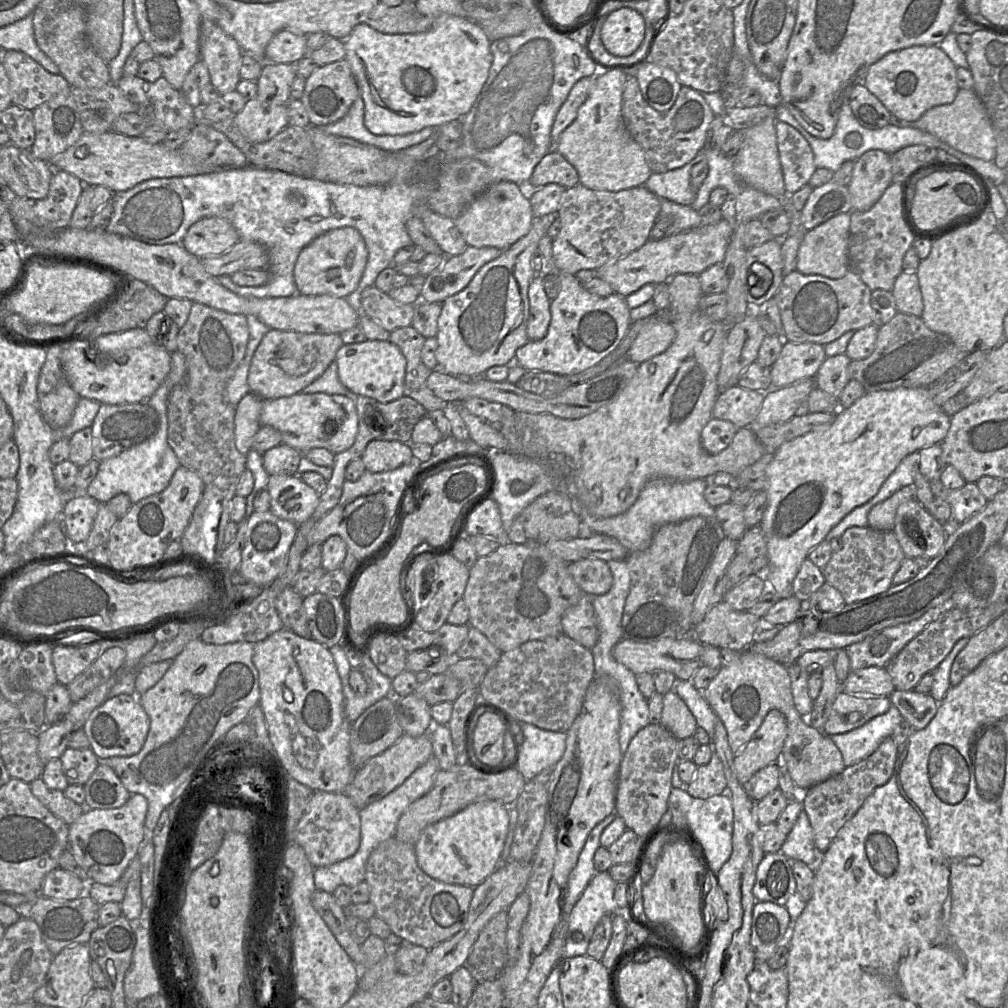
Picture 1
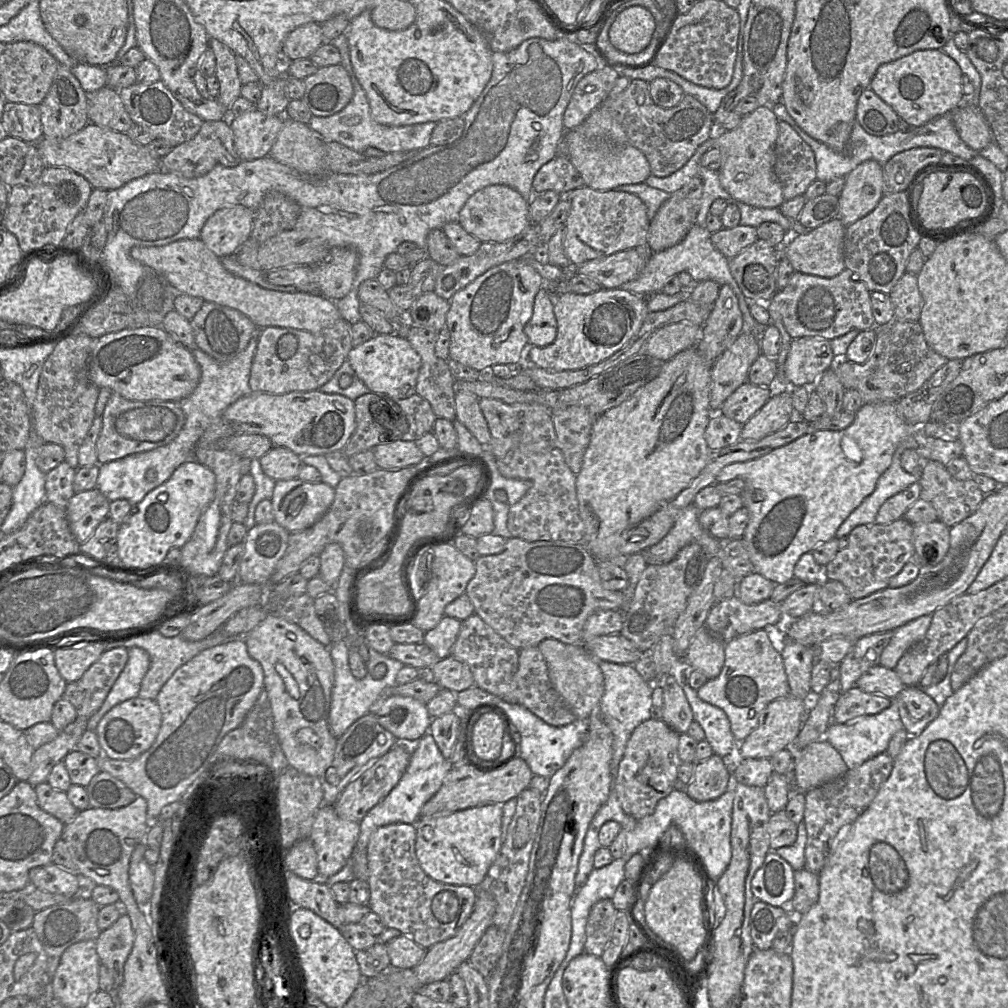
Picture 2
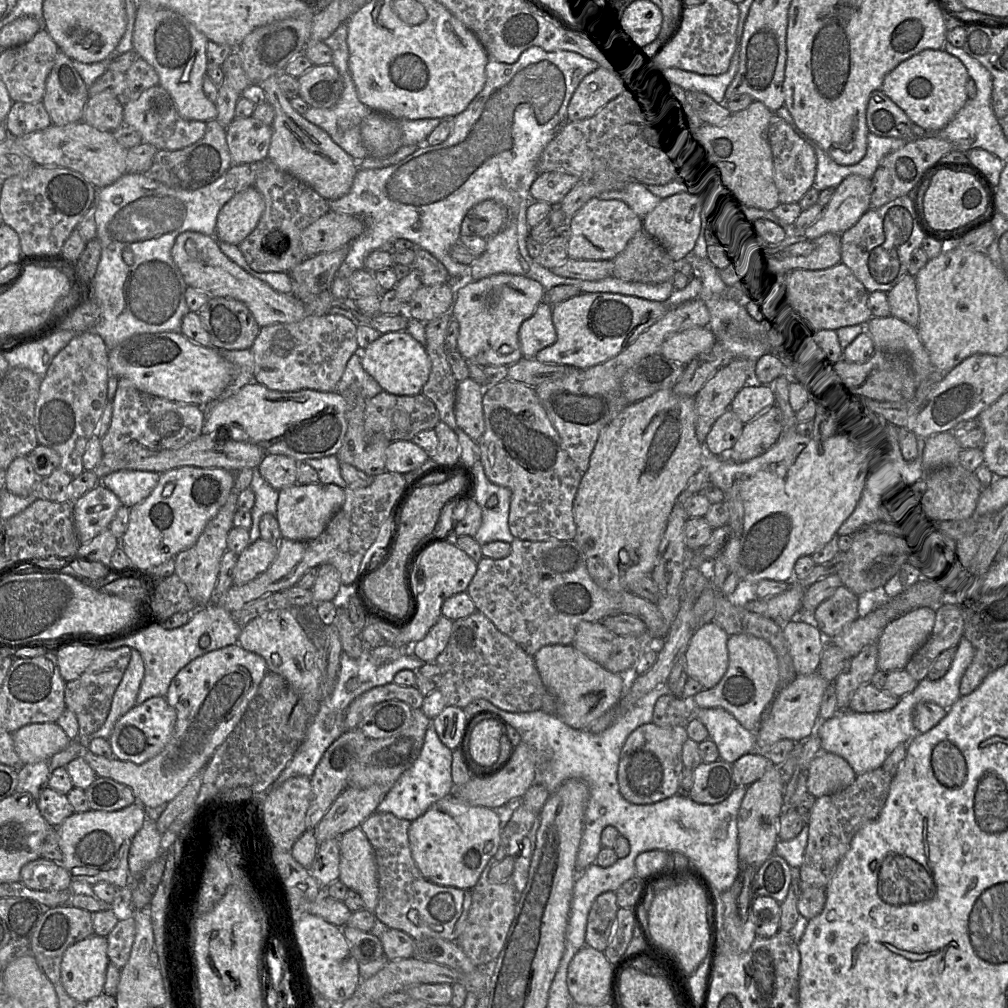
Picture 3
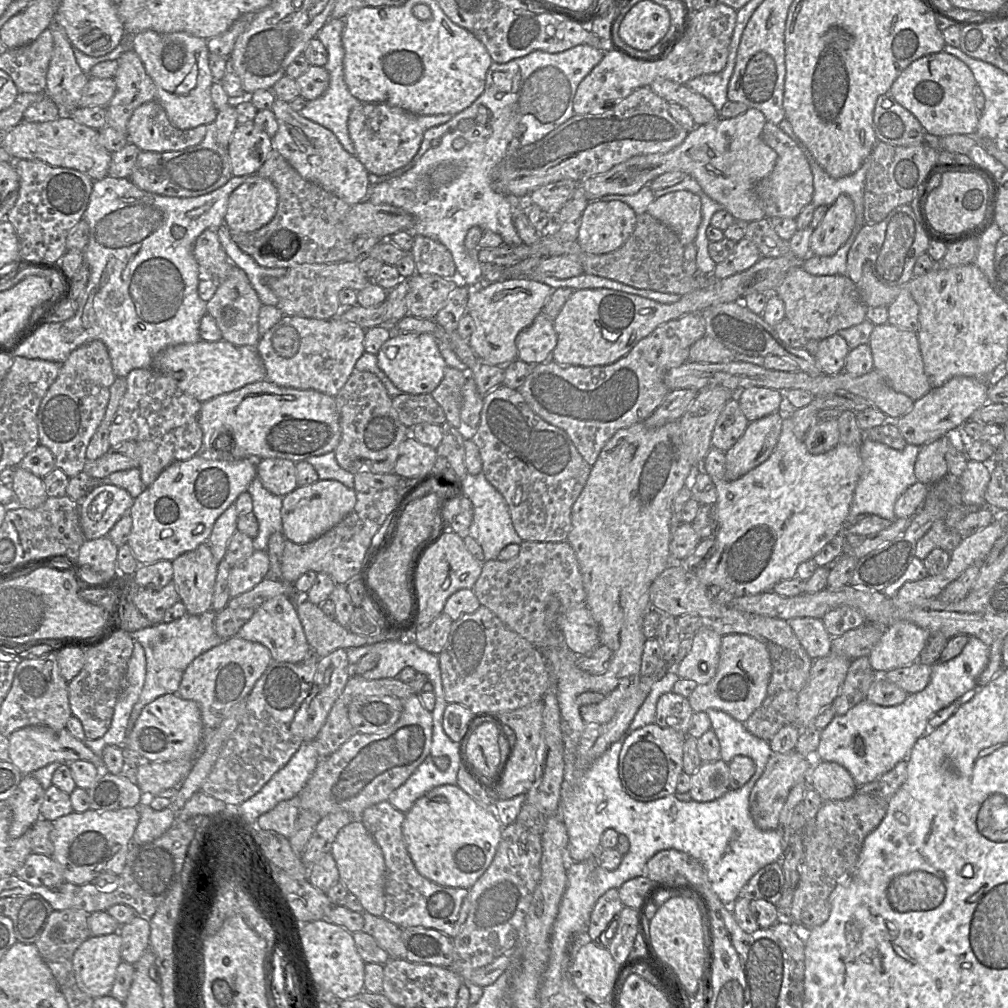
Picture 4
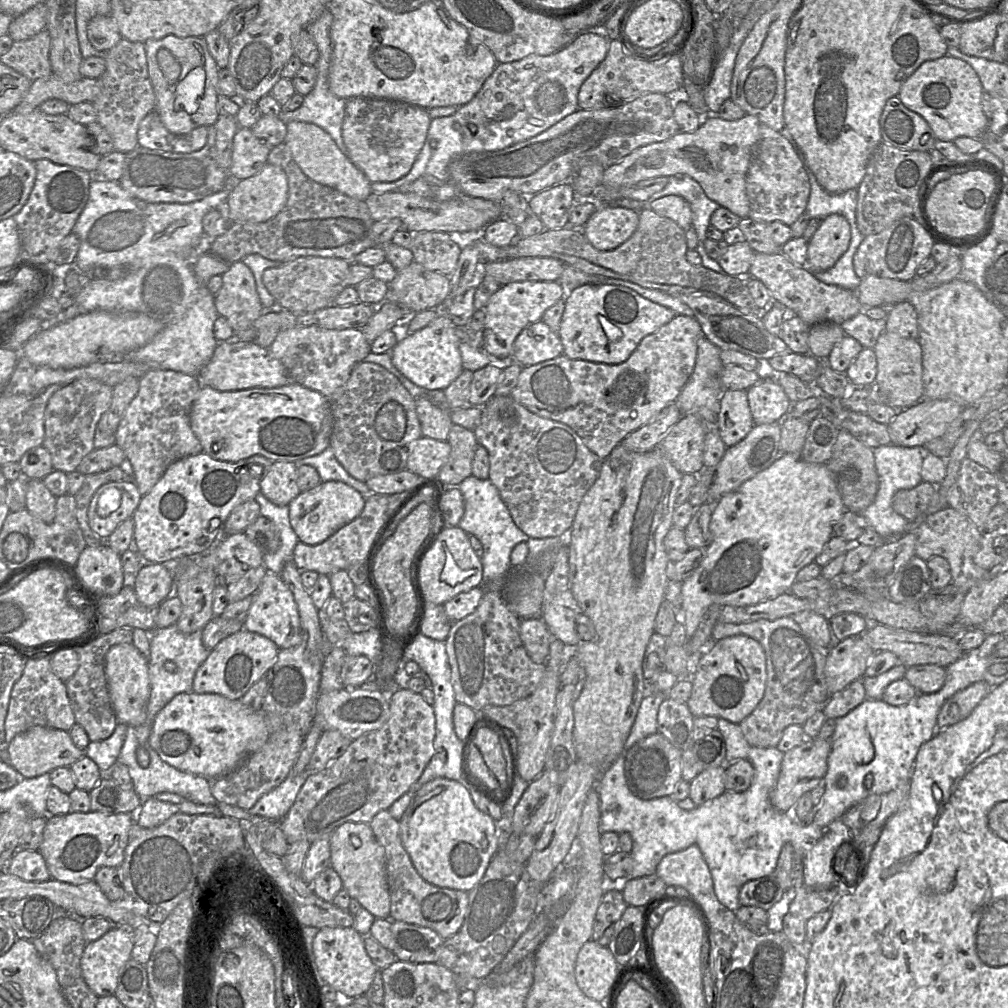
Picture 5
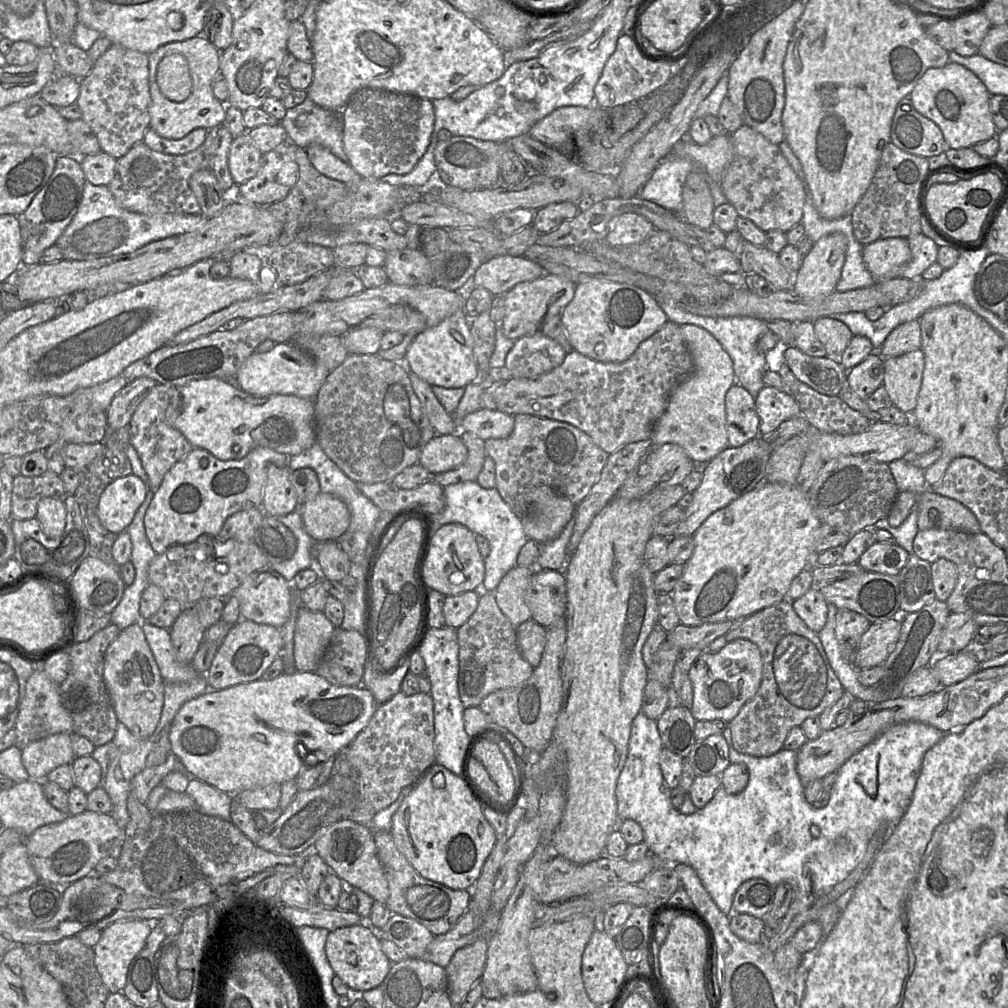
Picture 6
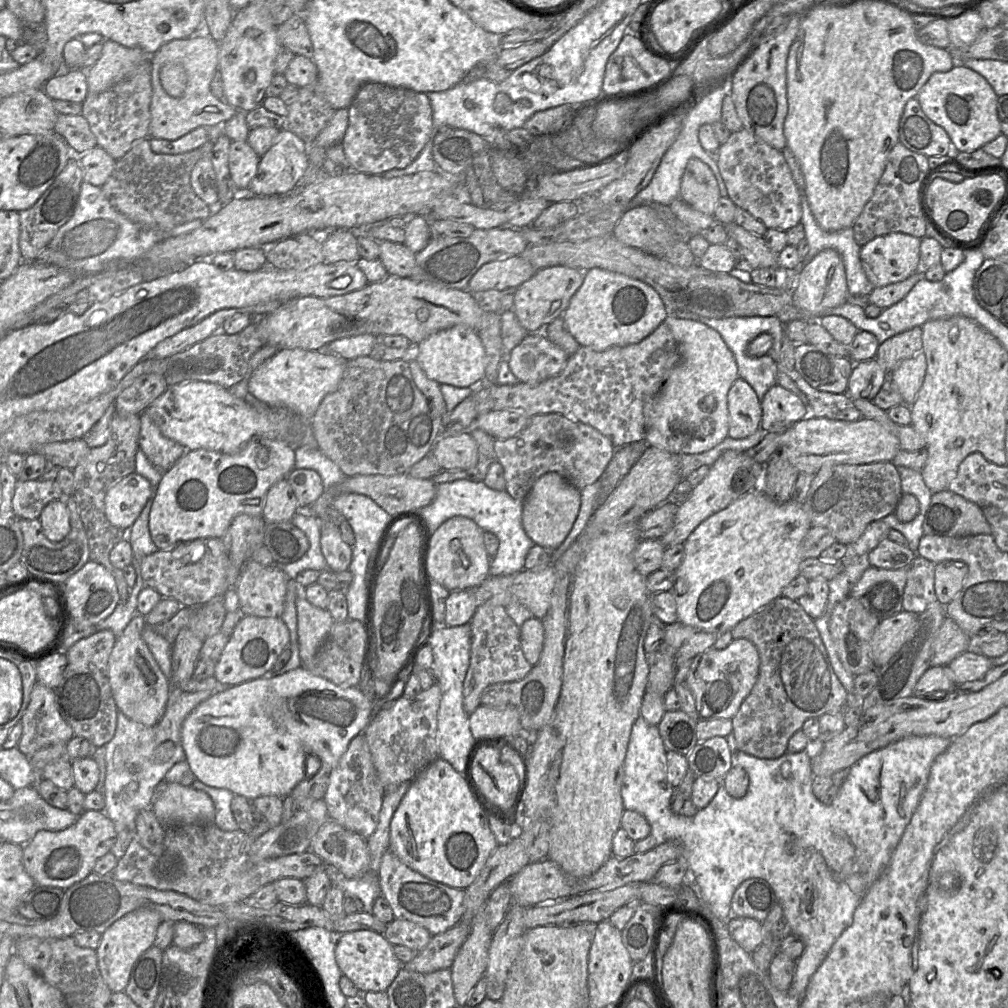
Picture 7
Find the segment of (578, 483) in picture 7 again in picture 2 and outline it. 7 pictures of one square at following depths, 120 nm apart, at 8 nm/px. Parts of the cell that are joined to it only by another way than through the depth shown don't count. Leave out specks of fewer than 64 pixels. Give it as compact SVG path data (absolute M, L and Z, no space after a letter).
M491 398L479 399L479 407L490 432L490 442L486 446L486 450L492 453L500 474L505 478L532 482L531 488L520 501L510 507L508 512L507 527L512 537L528 542L564 541L582 543L584 524L580 517L576 497L576 475L565 463L563 454L557 445L551 410L541 405L506 404Z

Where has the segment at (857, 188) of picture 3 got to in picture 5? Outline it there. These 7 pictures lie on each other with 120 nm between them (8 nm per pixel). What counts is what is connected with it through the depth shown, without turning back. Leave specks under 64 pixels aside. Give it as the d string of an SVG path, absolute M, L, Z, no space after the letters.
M844 216L825 217L808 241L806 267L813 273L830 269L847 251L850 239L850 224Z

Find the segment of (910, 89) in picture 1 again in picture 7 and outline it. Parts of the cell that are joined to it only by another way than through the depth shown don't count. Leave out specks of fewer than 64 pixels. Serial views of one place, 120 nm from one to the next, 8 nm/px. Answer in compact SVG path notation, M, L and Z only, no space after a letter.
M955 62L947 72L935 72L918 92L916 99L924 114L948 134L953 149L970 152L981 148L1001 134L997 113L998 96L977 72Z

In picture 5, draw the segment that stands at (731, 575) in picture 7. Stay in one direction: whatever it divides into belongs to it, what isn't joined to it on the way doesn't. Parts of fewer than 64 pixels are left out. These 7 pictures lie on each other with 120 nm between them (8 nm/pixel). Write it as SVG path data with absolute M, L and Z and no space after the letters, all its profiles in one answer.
M781 453L768 468L736 490L724 494L712 507L712 542L704 549L704 558L698 568L682 582L682 602L678 613L685 626L687 640L693 636L703 614L712 604L750 606L789 592L796 582L797 573L822 552L833 536L834 525L845 511L834 476L827 465L808 463L792 454Z

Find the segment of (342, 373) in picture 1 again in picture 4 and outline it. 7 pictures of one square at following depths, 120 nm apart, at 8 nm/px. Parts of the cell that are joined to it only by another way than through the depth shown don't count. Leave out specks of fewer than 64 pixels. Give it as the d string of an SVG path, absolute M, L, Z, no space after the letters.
M395 333L381 346L376 356L377 366L394 386L407 394L430 394L443 379L447 367L437 339L430 333Z

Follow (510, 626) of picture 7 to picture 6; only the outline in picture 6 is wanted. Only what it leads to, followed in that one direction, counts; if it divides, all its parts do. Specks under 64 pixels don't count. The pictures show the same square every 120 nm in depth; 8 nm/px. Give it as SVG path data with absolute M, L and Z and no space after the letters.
M480 591L476 611L456 631L459 646L458 689L465 708L479 707L490 693L516 687L533 674L534 667L522 657L519 651L516 627L500 610L493 592Z

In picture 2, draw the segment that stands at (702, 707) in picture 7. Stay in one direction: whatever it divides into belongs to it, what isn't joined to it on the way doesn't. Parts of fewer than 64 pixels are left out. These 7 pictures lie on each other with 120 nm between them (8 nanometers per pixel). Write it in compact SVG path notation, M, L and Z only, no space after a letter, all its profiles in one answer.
M763 629L733 638L725 643L725 661L719 676L708 680L697 695L726 713L731 732L741 743L757 727L760 715L769 703L790 695L781 653L775 650Z

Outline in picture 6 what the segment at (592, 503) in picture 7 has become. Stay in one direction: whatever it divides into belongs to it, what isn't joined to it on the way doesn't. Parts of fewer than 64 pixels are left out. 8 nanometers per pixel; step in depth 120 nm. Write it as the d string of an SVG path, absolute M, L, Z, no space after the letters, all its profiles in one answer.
M576 508L573 517L555 538L539 543L539 555L535 566L540 570L562 571L565 574L567 545L576 523Z

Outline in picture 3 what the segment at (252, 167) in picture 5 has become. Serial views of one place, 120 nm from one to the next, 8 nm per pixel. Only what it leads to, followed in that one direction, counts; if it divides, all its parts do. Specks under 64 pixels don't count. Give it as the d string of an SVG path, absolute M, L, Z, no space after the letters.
M253 116L234 118L226 128L232 165L261 162L268 158L272 127Z

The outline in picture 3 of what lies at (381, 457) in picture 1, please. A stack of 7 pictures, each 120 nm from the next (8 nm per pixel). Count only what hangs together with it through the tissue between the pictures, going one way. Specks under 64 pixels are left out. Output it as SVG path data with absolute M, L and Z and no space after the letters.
M412 440L390 442L386 449L385 468L388 472L409 473L421 467L430 455Z

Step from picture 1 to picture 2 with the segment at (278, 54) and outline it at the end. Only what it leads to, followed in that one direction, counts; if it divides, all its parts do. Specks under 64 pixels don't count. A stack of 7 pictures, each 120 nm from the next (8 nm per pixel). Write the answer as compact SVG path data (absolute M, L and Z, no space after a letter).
M309 22L298 26L285 37L282 44L282 58L284 61L310 58L324 42L320 23Z

